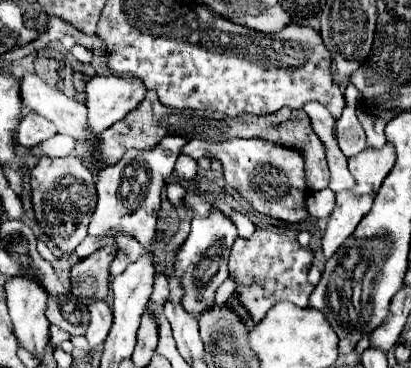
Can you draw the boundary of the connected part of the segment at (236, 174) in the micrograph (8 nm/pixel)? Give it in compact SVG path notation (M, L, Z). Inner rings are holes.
M231 138L225 142L189 140L181 152L189 154L193 160L217 158L223 164L225 180L233 182L231 188L235 188L259 214L283 220L285 224L303 224L309 218L305 208L309 188L299 150L265 142L261 138Z

